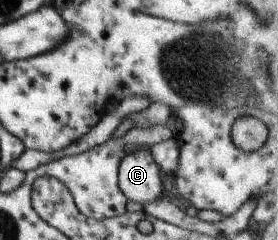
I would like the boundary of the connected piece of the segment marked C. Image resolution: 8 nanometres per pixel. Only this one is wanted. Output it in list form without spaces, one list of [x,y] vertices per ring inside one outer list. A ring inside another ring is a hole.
[[[137,145],[117,164],[117,186],[128,201],[140,204],[165,194],[158,165],[146,145]]]

